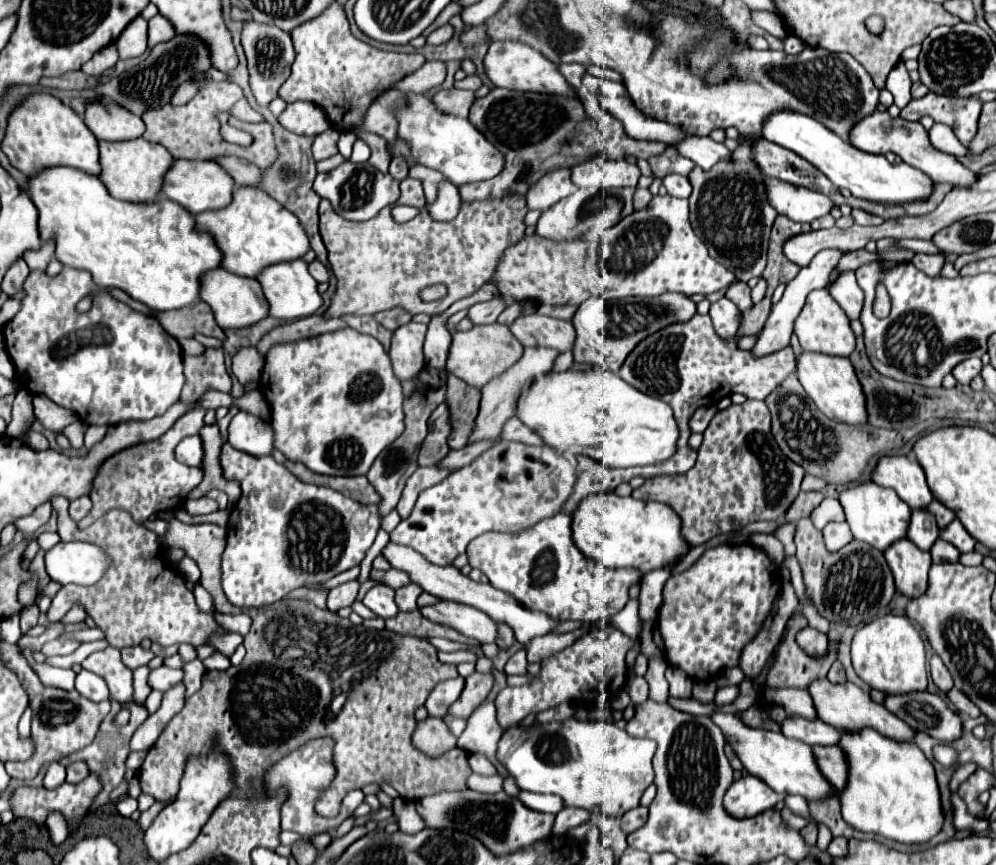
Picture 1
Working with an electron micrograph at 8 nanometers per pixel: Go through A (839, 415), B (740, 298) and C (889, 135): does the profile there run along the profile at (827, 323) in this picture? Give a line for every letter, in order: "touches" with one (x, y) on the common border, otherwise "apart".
A: touches (826, 354)
B: apart
C: apart

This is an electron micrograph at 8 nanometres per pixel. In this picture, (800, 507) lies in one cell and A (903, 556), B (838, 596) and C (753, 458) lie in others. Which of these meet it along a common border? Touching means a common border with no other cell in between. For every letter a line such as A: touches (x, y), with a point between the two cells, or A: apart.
A: apart
B: touches (801, 518)
C: touches (791, 504)

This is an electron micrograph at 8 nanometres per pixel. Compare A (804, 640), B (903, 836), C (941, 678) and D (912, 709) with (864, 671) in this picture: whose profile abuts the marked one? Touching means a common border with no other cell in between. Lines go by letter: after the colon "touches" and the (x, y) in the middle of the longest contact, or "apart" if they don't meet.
A: apart
B: apart
C: touches (927, 667)
D: touches (906, 693)

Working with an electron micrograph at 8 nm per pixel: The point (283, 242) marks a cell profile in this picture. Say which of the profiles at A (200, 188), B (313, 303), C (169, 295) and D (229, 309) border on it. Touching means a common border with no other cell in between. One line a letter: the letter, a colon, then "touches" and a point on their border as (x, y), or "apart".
A: touches (221, 208)
B: touches (276, 262)
C: touches (211, 237)
D: touches (236, 274)

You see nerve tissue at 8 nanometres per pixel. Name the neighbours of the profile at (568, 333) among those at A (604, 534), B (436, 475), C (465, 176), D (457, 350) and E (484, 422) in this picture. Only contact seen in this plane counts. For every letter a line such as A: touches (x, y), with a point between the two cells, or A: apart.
A: apart
B: apart
C: apart
D: touches (516, 337)
E: touches (542, 346)

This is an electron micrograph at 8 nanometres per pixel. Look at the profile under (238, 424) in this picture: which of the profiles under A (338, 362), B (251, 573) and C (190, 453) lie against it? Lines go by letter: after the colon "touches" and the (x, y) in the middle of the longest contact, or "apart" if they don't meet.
A: touches (273, 435)
B: touches (246, 452)
C: apart

